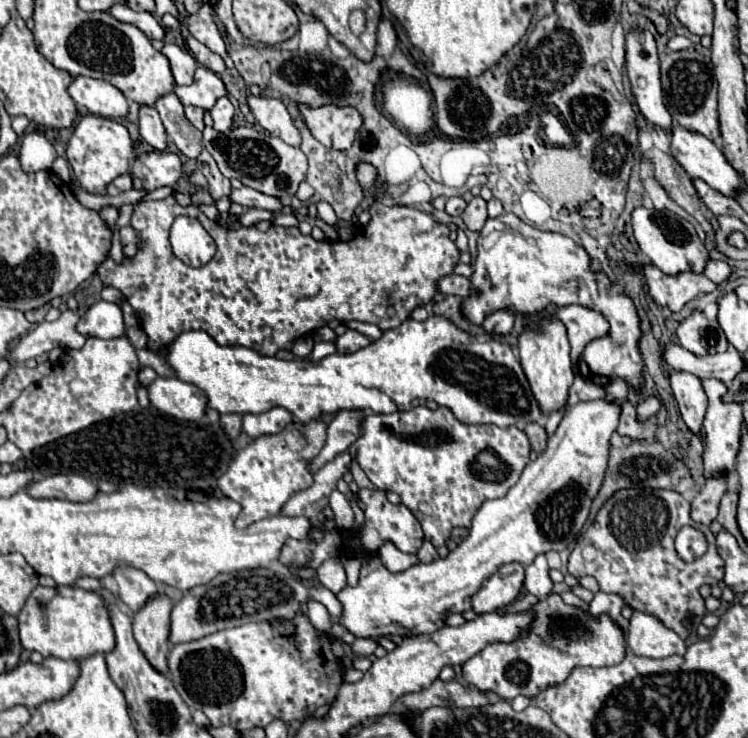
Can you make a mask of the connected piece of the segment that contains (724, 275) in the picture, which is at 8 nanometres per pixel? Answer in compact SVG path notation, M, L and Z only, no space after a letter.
M707 260L707 270L703 272L705 278L713 280L715 284L721 284L723 280L727 280L731 274L731 266L723 260Z

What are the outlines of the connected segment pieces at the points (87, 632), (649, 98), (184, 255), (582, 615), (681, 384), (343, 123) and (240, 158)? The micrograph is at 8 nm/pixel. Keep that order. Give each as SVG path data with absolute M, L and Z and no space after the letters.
M37 586L17 616L19 636L25 650L37 650L43 658L55 656L61 660L87 658L95 652L109 652L115 644L113 628L99 594L71 586L43 588Z
M633 28L627 32L627 76L631 82L633 96L637 98L637 108L651 122L661 126L663 130L671 128L671 114L663 104L661 80L659 80L659 58L657 58L657 42L649 30Z
M179 216L171 226L169 240L173 254L187 266L205 266L215 256L215 240L197 218Z
M549 594L529 610L531 614L535 614L535 622L531 622L531 630L527 630L527 634L519 638L519 642L493 642L463 664L463 676L469 684L477 686L479 690L491 690L501 698L513 700L519 694L533 698L539 692L547 690L547 686L557 686L559 682L565 682L575 666L615 666L625 658L625 632L617 622L613 622L611 616L593 616L579 606L569 606L559 594Z
M669 370L669 384L671 384L671 390L677 398L679 412L683 416L685 424L695 434L701 434L703 416L707 410L707 394L703 394L701 378L691 372Z
M297 104L299 114L309 132L327 148L349 150L363 126L363 116L355 106L303 106Z
M239 126L239 128L229 130L227 134L217 132L215 128L205 128L203 146L209 150L209 154L217 162L223 176L237 178L249 188L255 188L269 196L277 196L285 204L291 202L291 198L297 192L299 182L305 180L307 158L301 152L301 148L293 148L285 144L281 138L267 136L257 128Z

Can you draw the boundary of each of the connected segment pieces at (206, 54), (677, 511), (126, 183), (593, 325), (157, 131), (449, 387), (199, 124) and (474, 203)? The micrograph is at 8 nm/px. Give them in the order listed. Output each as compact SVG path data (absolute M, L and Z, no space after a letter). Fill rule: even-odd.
M192 36L186 39L186 45L189 46L191 54L197 58L197 62L199 62L199 64L203 64L205 68L213 70L215 74L223 74L223 72L227 70L225 60L223 60L219 54L211 52L207 46L203 46L201 42L197 42L197 40L195 40Z
M619 490L599 510L595 524L577 540L569 556L569 572L575 578L593 576L601 592L623 596L633 610L657 616L675 632L685 618L703 618L707 612L699 586L718 584L723 578L723 560L715 548L715 536L707 526L695 524L689 512L689 502L673 490ZM683 526L701 530L709 544L707 552L691 564L681 560L673 546Z
M123 174L123 176L115 178L115 180L107 186L107 194L111 194L111 196L117 196L117 194L121 194L121 192L125 192L125 190L131 190L131 176L129 176L129 174Z
M571 304L565 308L559 308L555 316L567 326L569 342L571 342L571 361L576 364L587 342L593 342L595 338L603 338L609 330L609 322L599 314L597 310L587 310L585 306Z
M141 106L139 108L139 134L141 138L151 144L157 150L167 148L167 134L161 124L161 118L153 106Z
M435 314L425 322L409 318L401 326L383 332L379 340L371 342L359 352L349 356L331 354L317 364L311 360L279 360L275 356L263 356L245 346L219 346L203 330L181 332L175 342L163 348L161 356L175 370L177 378L201 388L207 396L207 408L213 408L219 414L261 414L273 406L281 406L287 408L297 420L307 424L321 414L347 408L389 414L395 410L407 412L415 406L423 406L427 400L435 400L467 424L497 424L499 428L517 426L525 430L529 422L539 422L539 418L545 416L531 392L521 362L509 344L495 338L477 340L469 332L457 328L453 322L447 322L447 318L435 318Z
M187 106L187 108L185 108L187 120L189 120L197 130L203 130L203 128L205 128L205 124L203 124L203 114L205 114L203 108L197 108L197 106Z
M475 196L475 198L467 204L467 208L465 208L465 212L461 214L461 218L463 218L463 222L467 224L469 230L481 230L483 224L485 224L485 220L489 218L489 216L487 216L487 202L485 202L481 196Z

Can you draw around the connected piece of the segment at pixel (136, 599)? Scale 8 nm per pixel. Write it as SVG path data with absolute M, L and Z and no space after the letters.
M117 566L113 570L113 578L119 584L119 598L133 610L137 612L153 594L159 592L157 584L143 574L141 570L135 570L131 566Z

